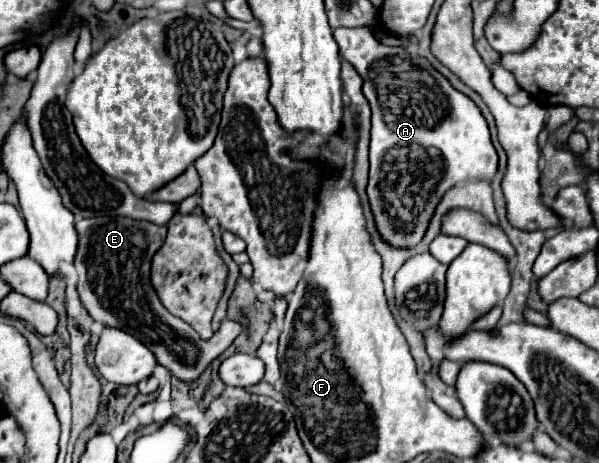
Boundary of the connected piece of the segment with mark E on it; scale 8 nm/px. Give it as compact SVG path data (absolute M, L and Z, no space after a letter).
M100 216L78 220L76 230L80 236L74 262L78 272L78 294L90 316L96 322L122 328L136 336L152 350L158 364L168 368L180 380L196 380L244 330L240 322L224 320L220 330L206 342L190 324L172 316L164 308L150 282L152 256L162 248L166 238L166 232L158 232L156 224L124 216Z

